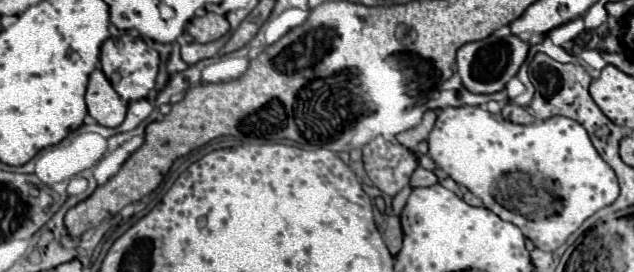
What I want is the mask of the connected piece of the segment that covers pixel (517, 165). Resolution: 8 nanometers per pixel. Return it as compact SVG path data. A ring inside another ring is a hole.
M480 106L444 108L428 136L428 152L438 168L476 194L488 210L502 220L516 224L536 248L548 252L562 246L588 216L618 198L618 180L614 170L594 150L584 126L566 116L554 116L540 124L518 126L506 122L500 114L482 110Z

